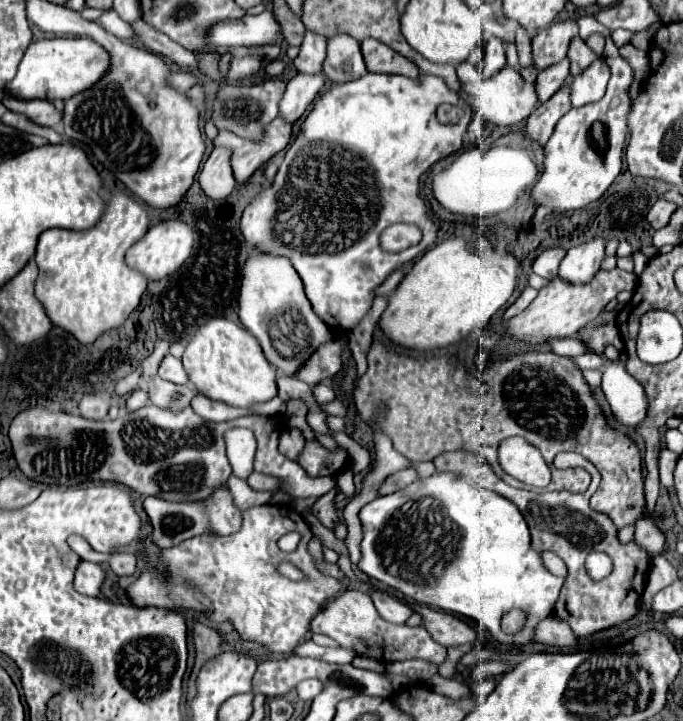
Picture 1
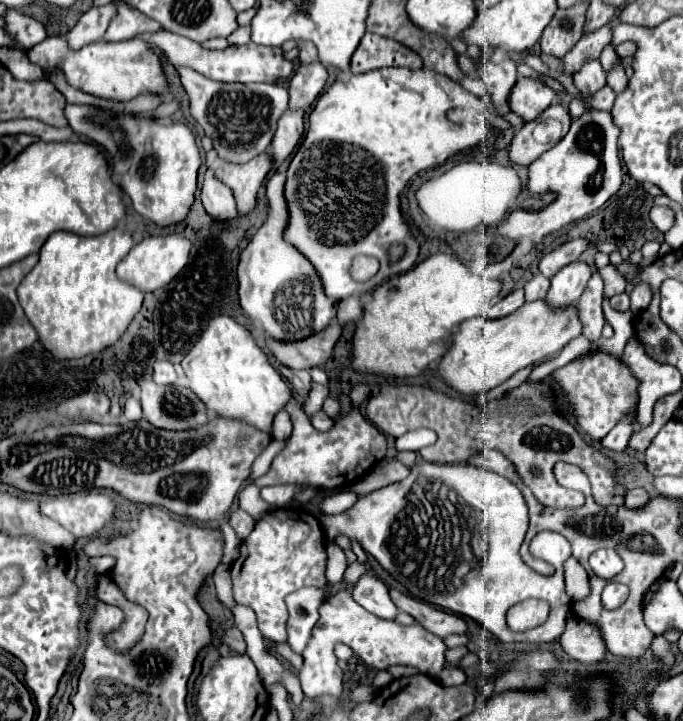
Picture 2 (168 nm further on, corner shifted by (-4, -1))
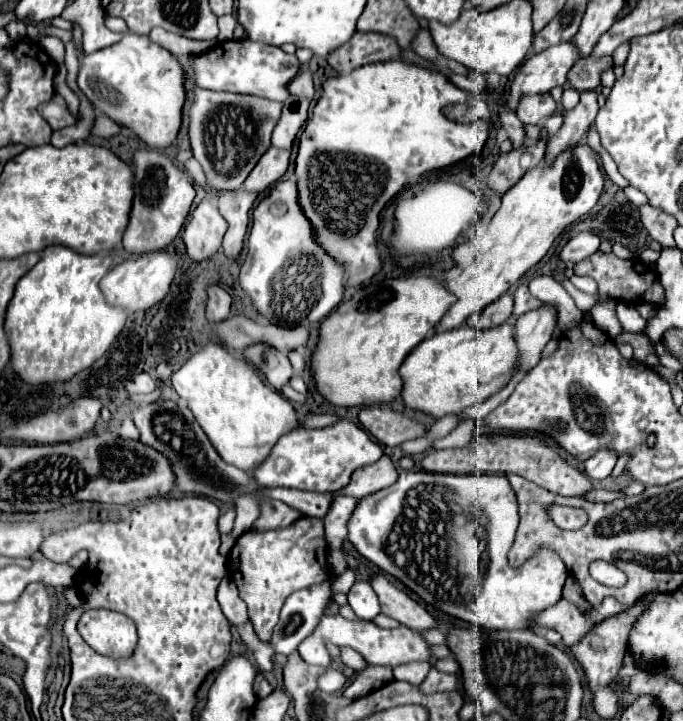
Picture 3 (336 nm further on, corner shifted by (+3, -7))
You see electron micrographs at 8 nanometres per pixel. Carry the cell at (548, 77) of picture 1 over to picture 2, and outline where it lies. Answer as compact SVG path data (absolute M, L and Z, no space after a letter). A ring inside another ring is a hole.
M612 24L602 26L600 30L586 34L564 58L564 74L574 74L582 68L582 64L586 64L588 60L596 60L600 56L600 52L610 44L610 36L612 36Z

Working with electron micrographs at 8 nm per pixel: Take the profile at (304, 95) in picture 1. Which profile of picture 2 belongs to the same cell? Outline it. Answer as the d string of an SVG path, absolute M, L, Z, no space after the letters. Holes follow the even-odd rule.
M286 110L284 116L278 120L278 130L274 134L274 140L268 148L268 156L274 164L282 164L292 150L296 148L302 132L304 132L304 122L302 122L304 112L290 112Z

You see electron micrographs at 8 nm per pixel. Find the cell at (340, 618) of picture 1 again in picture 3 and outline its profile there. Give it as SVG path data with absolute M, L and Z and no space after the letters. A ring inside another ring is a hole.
M335 612L323 614L317 628L313 630L313 634L309 634L299 644L299 654L307 664L327 668L327 672L319 678L319 688L327 694L335 694L341 688L341 674L337 670L329 668L329 662L331 662L331 656L327 652L329 642L335 644L335 646L352 647L363 656L366 662L373 664L373 666L395 668L395 666L407 664L407 662L431 662L431 658L433 658L425 638L419 632L409 630L405 626L399 626L395 630L385 630L385 628L379 628L377 624L373 624L373 622L367 622L367 620L347 620L347 618L343 618L341 614L335 614Z

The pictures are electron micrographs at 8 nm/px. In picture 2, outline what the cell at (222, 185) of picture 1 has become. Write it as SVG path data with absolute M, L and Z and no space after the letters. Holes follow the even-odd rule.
M206 176L202 192L200 192L200 200L204 210L216 222L232 222L236 218L236 202L234 202L232 190L226 188L214 176Z

